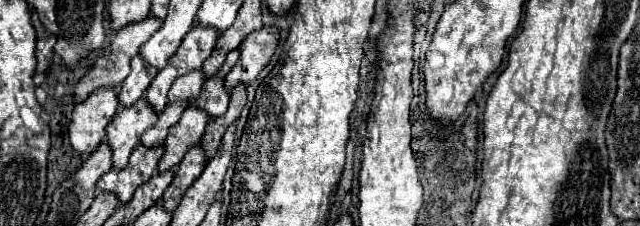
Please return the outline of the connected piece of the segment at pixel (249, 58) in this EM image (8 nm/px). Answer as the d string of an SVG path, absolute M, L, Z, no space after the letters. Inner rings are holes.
M261 28L251 32L239 46L239 60L235 68L225 76L225 90L233 90L237 84L251 84L259 72L269 64L275 54L279 34L275 28Z

